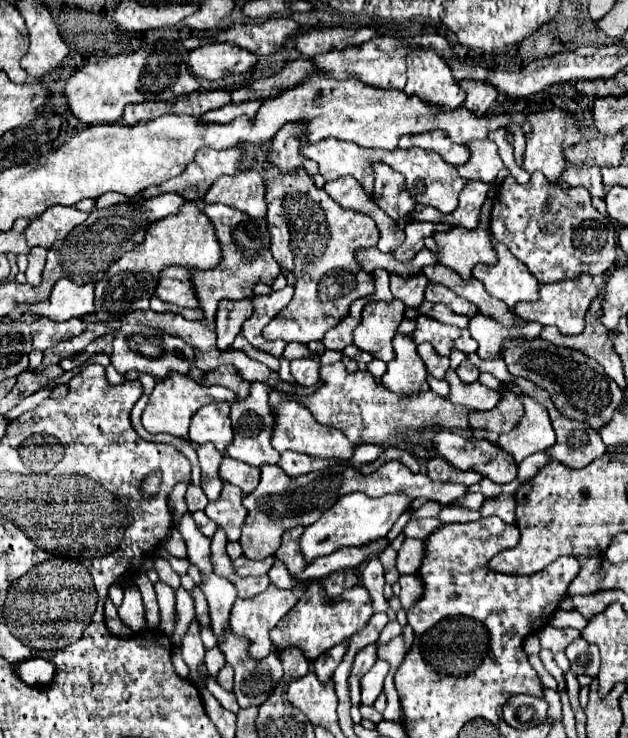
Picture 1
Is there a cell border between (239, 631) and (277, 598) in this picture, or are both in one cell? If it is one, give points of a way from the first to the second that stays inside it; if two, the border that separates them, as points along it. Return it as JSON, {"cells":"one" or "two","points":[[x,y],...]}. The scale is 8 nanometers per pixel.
{"cells":"one","points":[[252,606]]}

